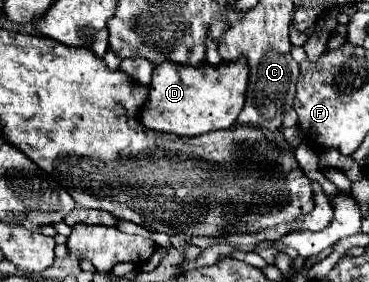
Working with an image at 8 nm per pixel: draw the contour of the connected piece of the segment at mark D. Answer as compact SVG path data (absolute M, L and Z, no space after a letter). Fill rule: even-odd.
M162 62L154 68L152 90L148 104L142 110L142 124L168 134L178 136L200 136L212 130L232 128L244 102L246 82L250 68L246 62L222 62L212 66L178 66L178 62Z

